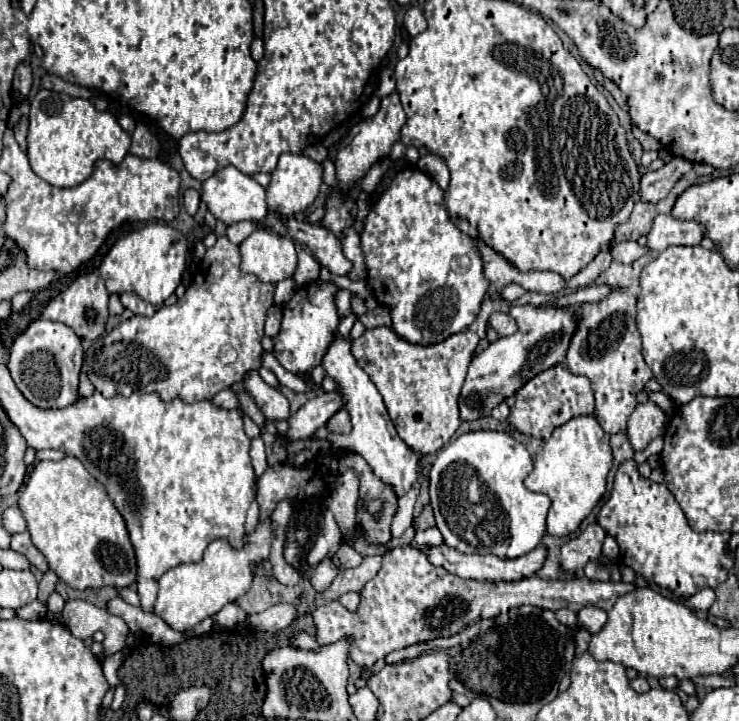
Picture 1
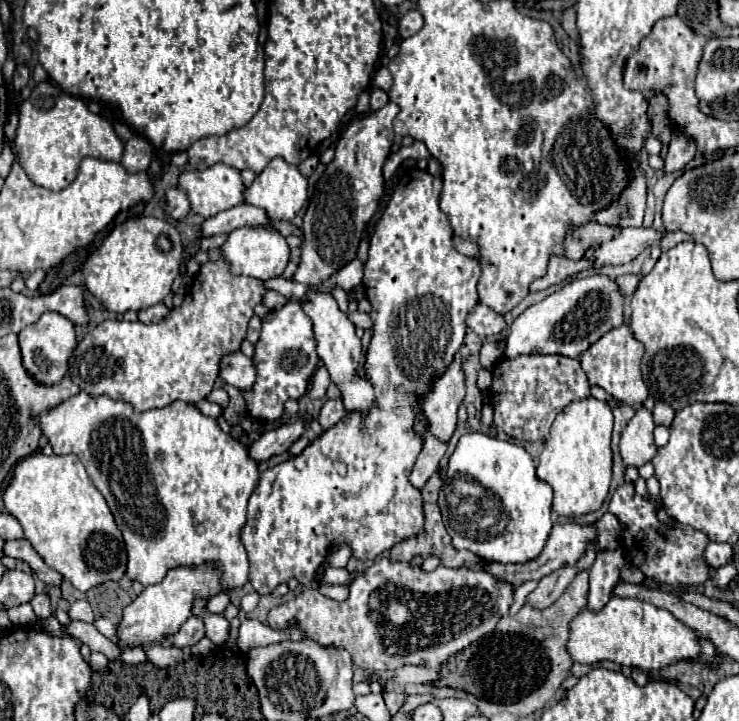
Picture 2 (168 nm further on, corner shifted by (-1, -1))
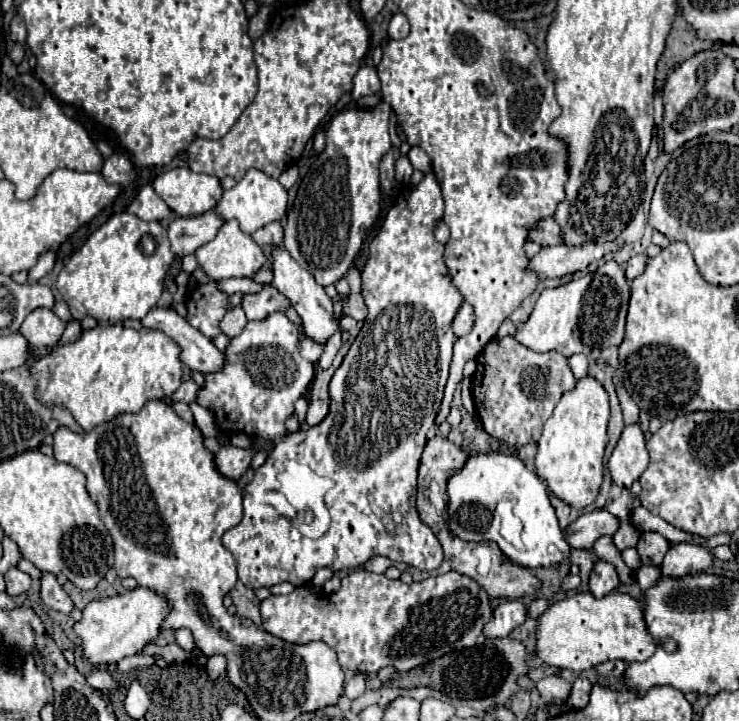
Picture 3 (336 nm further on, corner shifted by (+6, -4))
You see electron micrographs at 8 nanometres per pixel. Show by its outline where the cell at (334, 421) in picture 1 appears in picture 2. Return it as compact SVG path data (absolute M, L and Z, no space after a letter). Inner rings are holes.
M332 398L332 400L326 400L320 408L320 414L318 414L318 422L324 430L332 428L338 420L342 420L342 416L346 414L344 410L344 404L342 404L342 398Z

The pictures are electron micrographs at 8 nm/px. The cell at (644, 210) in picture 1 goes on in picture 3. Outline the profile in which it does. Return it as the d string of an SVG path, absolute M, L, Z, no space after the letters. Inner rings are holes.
M545 219L539 221L533 229L533 233L529 233L529 239L547 247L547 245L561 245L563 243L563 235L561 235L561 227L557 225L555 219Z

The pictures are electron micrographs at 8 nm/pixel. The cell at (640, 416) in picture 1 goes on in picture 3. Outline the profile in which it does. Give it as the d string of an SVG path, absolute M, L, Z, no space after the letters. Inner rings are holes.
M637 423L625 425L617 447L609 457L609 473L613 483L619 487L631 487L633 481L641 477L641 473L649 465L649 453L645 449L645 437Z

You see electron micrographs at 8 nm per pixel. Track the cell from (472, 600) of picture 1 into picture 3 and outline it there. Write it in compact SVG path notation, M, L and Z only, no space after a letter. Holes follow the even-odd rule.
M365 569L351 571L337 593L313 595L307 587L297 587L291 595L271 595L261 603L263 629L289 643L323 641L339 655L339 665L357 673L377 673L383 667L395 667L397 673L407 673L451 651L473 647L483 633L485 623L493 617L493 607L487 591L471 577L457 571L429 577L425 581L403 583Z

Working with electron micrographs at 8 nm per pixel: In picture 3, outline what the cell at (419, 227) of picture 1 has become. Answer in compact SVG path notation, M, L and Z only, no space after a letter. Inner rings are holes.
M429 173L429 175L425 175L425 177L423 177L423 181L421 181L421 183L419 183L419 185L407 185L407 187L403 187L403 191L401 191L401 195L399 195L399 197L397 197L397 203L395 203L395 205L393 205L393 207L391 207L391 209L389 209L389 213L387 213L387 217L385 217L385 219L383 219L383 223L381 223L381 227L379 227L379 233L377 233L377 235L375 235L375 239L373 239L373 241L371 241L371 245L369 245L369 257L367 257L367 263L365 263L365 267L363 267L363 273L361 273L361 295L363 295L363 299L365 299L365 305L367 305L367 307L369 307L369 313L367 313L367 317L365 317L365 323L363 323L363 329L361 329L361 331L359 331L359 335L357 335L357 339L355 339L355 341L353 341L353 345L351 345L351 349L349 349L349 353L347 353L347 355L345 355L345 359L343 359L343 365L341 365L341 367L339 367L339 369L337 369L337 371L335 371L335 375L333 375L333 379L331 379L331 383L329 383L329 395L331 395L331 409L329 409L329 417L325 417L325 421L321 421L321 425L315 425L315 427L311 427L311 429L307 429L307 430L299 430L299 431L297 431L297 432L294 432L294 433L290 433L290 434L287 434L287 435L286 435L286 436L285 436L285 437L284 437L284 439L282 439L282 440L281 440L281 441L279 441L279 442L278 442L278 443L277 443L277 445L275 445L275 449L273 449L273 451L271 451L271 455L269 455L269 459L267 459L267 461L265 461L265 463L263 463L263 465L261 465L261 467L259 467L259 469L255 469L255 477L253 477L253 481L251 481L251 483L247 483L247 485L245 485L245 489L243 489L243 519L241 519L241 523L239 523L239 525L237 525L237 527L233 527L233 529L229 529L229 531L227 531L227 533L225 533L225 535L223 535L223 545L225 545L225 547L227 547L227 549L229 549L229 551L231 551L231 553L233 553L233 557L235 557L235 561L237 561L237 571L239 571L239 581L241 581L241 583L243 583L243 585L245 585L245 587L247 587L247 589L253 589L253 591L255 591L255 589L259 589L259 587L267 587L267 589L269 589L269 587L273 587L273 585L277 585L277 583L283 583L283 581L289 581L289 583L291 583L291 585L295 585L295 587L299 587L299 585L305 585L305 583L307 583L307 581L311 581L311 579L313 579L313 575L315 575L315 571L317 571L317 569L319 569L319 567L329 567L329 569L333 569L333 571L339 571L339 569L357 569L357 567L361 567L361 565L365 565L365 563L367 563L367 561L369 561L369 559L371 559L371 557L375 557L375 555L385 555L385 557L389 557L389 559L391 559L391 561L405 561L405 563L409 563L409 565L413 565L413 567L417 567L417 569L425 569L425 571L435 571L435 569L437 569L437 567L439 567L439 565L441 565L441 561L443 561L443 551L441 551L441 545L439 545L439 541L437 541L437 537L435 537L435 535L433 535L433 531L431 531L431 529L429 529L429 527L427 527L427 525L425 525L425 523L423 523L423 521L421 521L421 517L419 517L419 513L417 513L417 505L415 505L415 497L417 497L417 467L419 467L419 459L421 459L421 453L423 453L423 449L425 449L425 443L427 443L427 433L429 433L429 429L431 429L431 427L433 427L433 421L435 421L435 415L437 415L437 409L439 409L439 405L441 405L441 397L443 397L443 389L445 389L445 383L447 383L447 375L449 375L449 365L451 365L451 355L453 355L453 343L455 343L455 339L457 339L457 337L455 337L455 333L453 333L453 329L451 329L451 325L453 325L453 319L455 319L455 315L457 315L457 309L459 309L459 307L461 307L461 303L463 303L463 297L461 297L461 293L459 293L459 289L457 289L457 287L455 287L455 285L453 285L453 281L451 281L451 275L449 275L449 269L447 269L447 265L445 265L445 257L443 257L443 251L445 251L445 249L443 249L443 247L441 247L441 245L439 245L439 243L437 243L437 239L435 239L435 235L433 235L433 231L435 231L435 227L437 227L437 225L439 225L439 221L441 221L441 219L443 219L443 197L441 197L441 187L439 187L439 183L437 183L437 179L435 179L435 175L433 175L433 173ZM287 461L301 461L301 463L303 463L303 461L307 461L307 465L309 465L309 463L313 463L313 465L315 465L315 467L317 467L317 463L325 463L325 475L327 475L327 477L331 477L331 479L333 479L333 481L335 481L335 487L333 487L333 489L331 489L331 491L329 491L329 493L327 493L327 497L325 497L325 503L327 503L327 507L329 507L329 513L331 513L331 519L333 519L333 523L331 523L331 527L329 527L329 531L327 531L327 533L325 533L325 535L321 535L321 537L319 537L319 539L309 539L309 537L305 537L305 535L303 535L303 533L301 533L301 531L299 531L299 525L301 525L301 523L309 523L309 515L307 515L307 509L305 509L305 511L297 511L297 509L295 509L295 507L293 507L293 505L291 505L291 503L289 503L289 501L287 501L287 497L285 497L285 495L283 495L283 493L281 493L281 487L279 487L279 485L277 485L277 481L279 481L279 475L281 475L281 473L283 473L283 471L285 471L285 465L287 465Z

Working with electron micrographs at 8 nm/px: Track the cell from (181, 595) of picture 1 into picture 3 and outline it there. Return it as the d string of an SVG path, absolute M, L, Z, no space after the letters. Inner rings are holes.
M137 587L125 595L89 603L83 611L83 619L75 623L73 631L83 639L83 657L91 667L97 667L117 663L127 655L137 655L147 643L153 643L159 637L161 625L169 613L171 601L167 597L159 595L153 589Z

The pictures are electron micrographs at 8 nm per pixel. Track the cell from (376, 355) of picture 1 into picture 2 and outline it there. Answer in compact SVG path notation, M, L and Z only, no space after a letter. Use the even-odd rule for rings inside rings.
M454 360L450 368L432 384L432 392L420 400L420 408L428 420L426 426L416 424L416 432L434 434L448 442L456 428L456 412L464 400L464 368Z

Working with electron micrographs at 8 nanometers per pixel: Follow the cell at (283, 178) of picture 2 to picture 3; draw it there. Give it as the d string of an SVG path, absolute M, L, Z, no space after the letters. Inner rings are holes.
M249 169L249 173L233 187L223 191L221 201L217 203L215 211L225 217L225 219L237 219L241 231L253 235L257 229L273 223L273 221L281 221L287 213L287 189L273 177L265 175L259 169Z

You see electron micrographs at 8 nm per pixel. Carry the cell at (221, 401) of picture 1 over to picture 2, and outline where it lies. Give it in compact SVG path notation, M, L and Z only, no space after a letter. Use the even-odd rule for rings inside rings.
M198 400L196 404L196 410L200 410L204 416L210 416L210 418L218 418L222 414L222 408L218 404L212 404L208 400Z

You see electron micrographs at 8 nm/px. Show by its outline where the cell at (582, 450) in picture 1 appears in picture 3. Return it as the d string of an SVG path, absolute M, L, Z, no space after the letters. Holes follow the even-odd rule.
M585 377L577 381L573 391L563 393L553 415L543 425L535 457L537 475L557 499L573 509L585 509L599 495L603 481L603 451L607 445L607 421L609 397L593 377Z

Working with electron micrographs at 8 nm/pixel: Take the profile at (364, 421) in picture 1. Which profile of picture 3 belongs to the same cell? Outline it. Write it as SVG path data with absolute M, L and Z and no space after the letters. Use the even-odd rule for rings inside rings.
M283 247L273 249L273 259L275 259L273 261L273 273L275 273L273 285L277 287L279 293L283 293L289 299L291 307L299 313L299 317L303 321L305 335L319 345L327 345L329 337L341 329L339 319L333 313L333 301L327 297L325 289L315 283L313 275L307 269L303 269L293 257L289 257L289 253Z

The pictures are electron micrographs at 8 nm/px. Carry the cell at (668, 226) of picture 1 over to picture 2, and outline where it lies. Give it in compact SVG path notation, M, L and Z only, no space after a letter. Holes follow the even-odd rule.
M622 228L616 238L600 246L590 246L584 256L594 262L594 268L602 268L608 264L626 264L644 252L648 246L658 244L660 232L654 228Z

